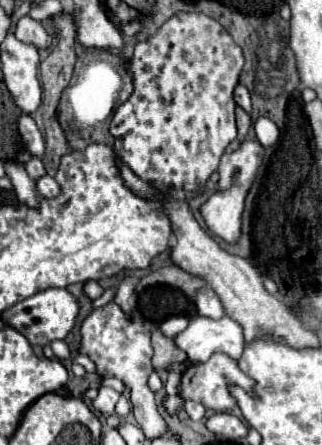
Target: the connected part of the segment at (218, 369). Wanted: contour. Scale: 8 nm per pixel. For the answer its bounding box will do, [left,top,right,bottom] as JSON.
[181,354,239,412]

